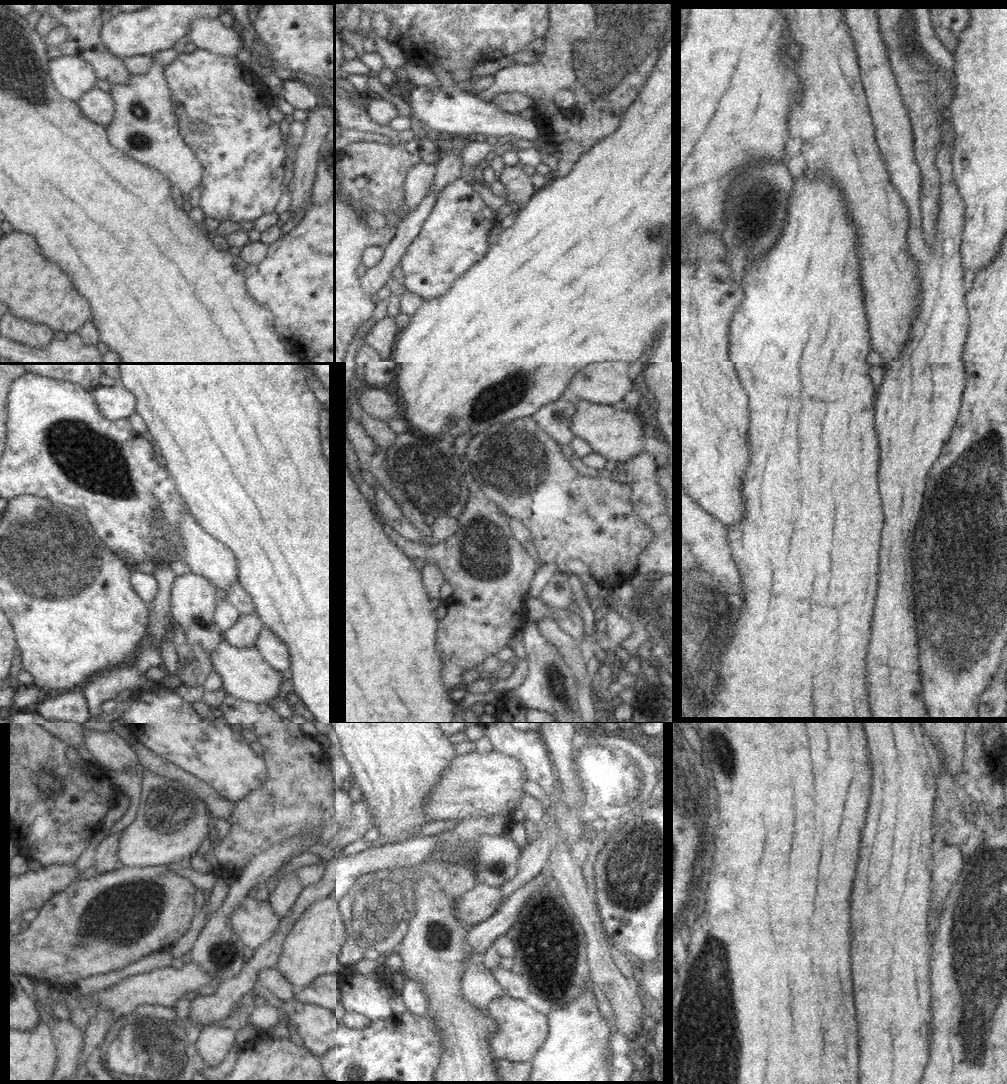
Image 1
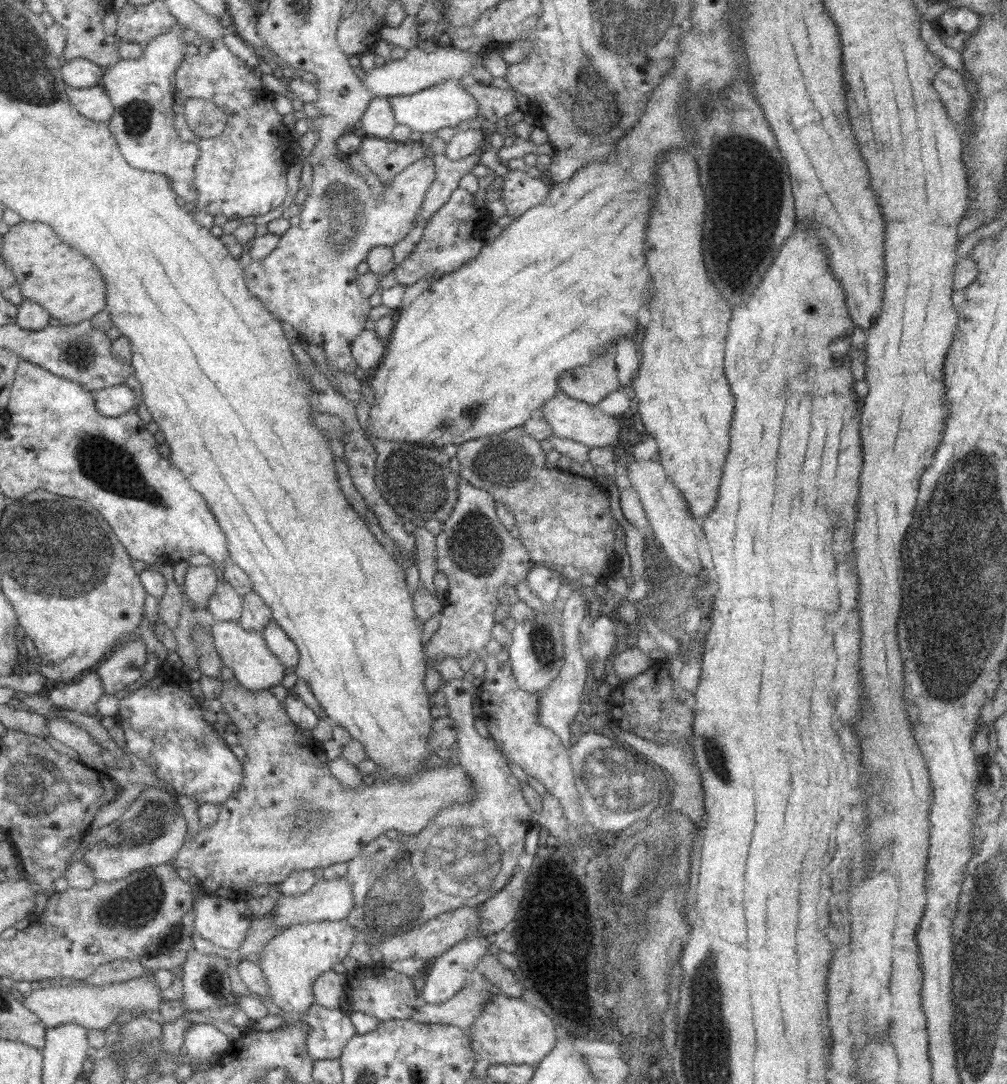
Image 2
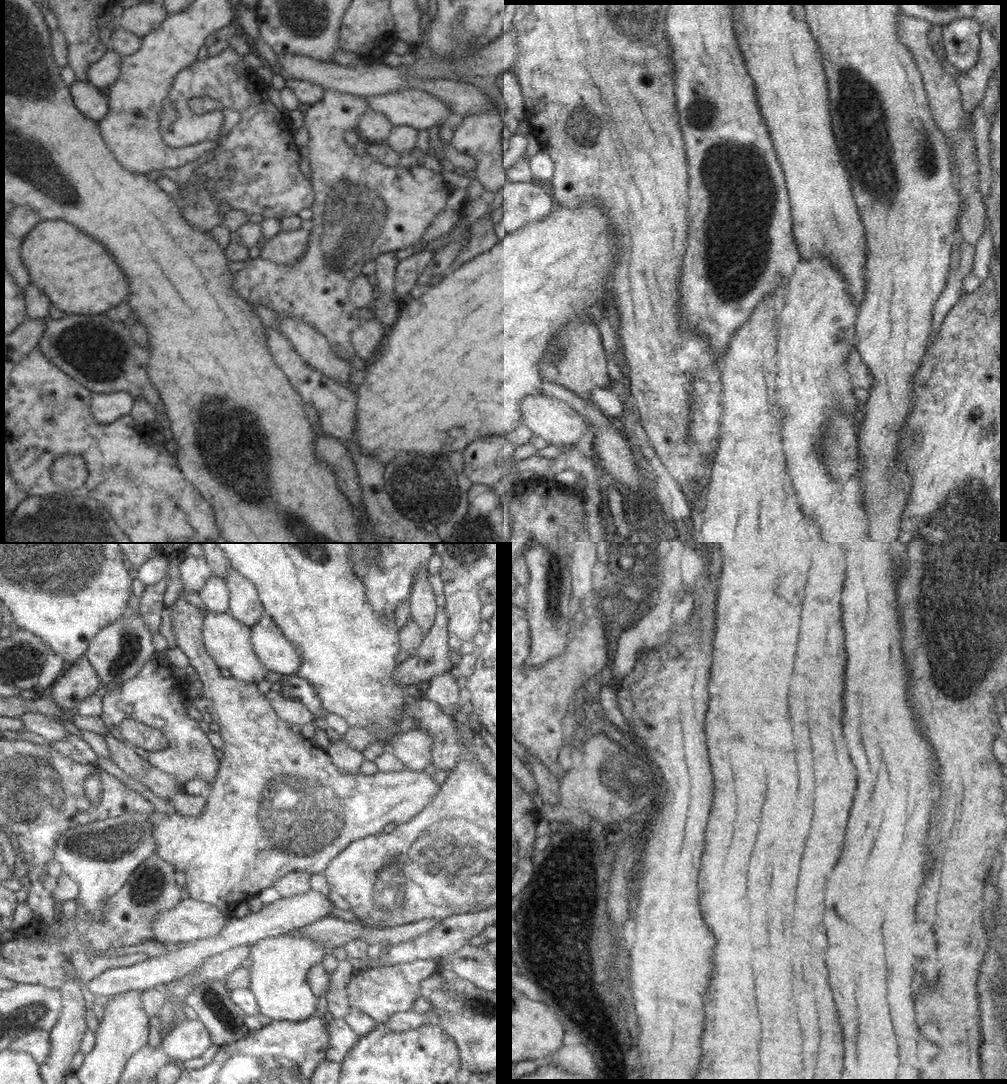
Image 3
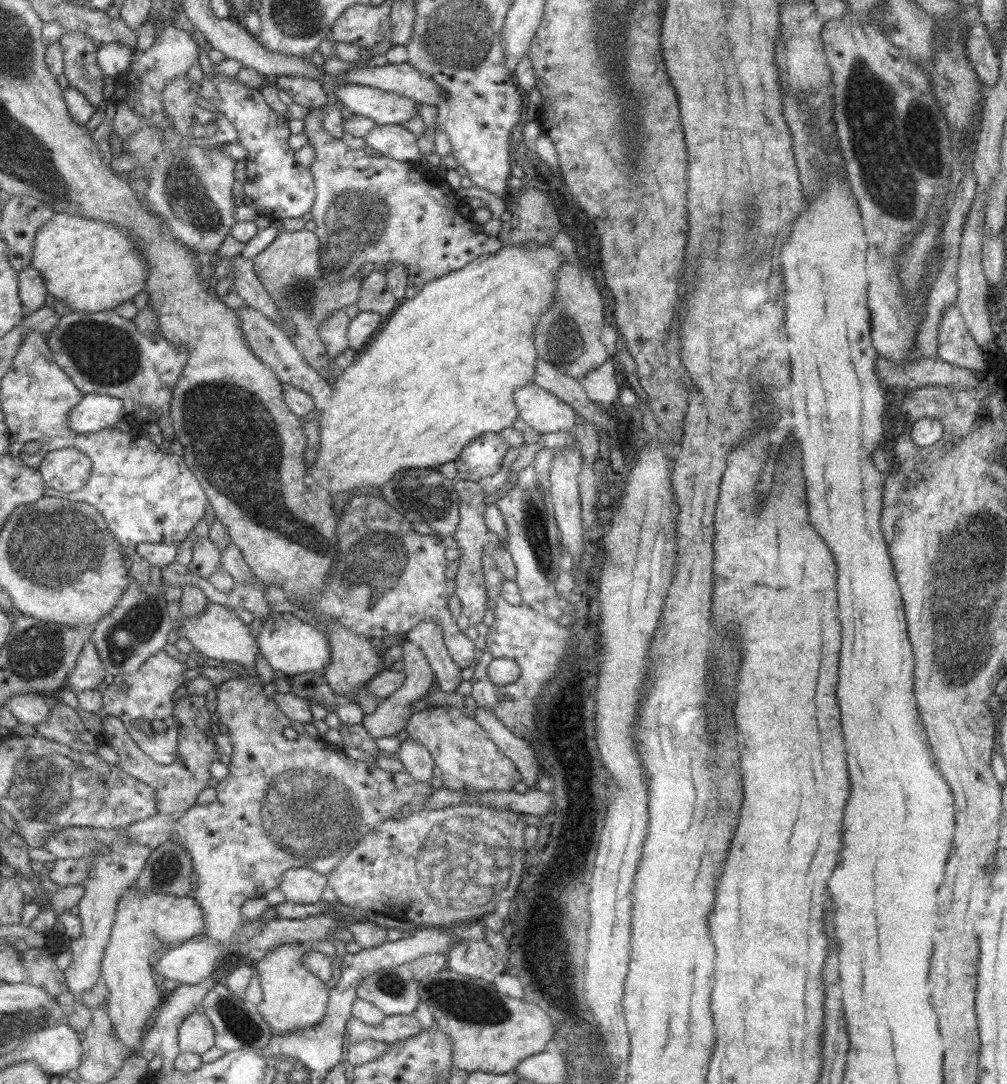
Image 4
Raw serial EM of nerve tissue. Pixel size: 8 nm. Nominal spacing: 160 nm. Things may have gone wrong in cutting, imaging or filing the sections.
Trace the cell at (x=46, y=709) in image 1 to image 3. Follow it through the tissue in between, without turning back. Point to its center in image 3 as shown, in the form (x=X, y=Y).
(x=80, y=682)

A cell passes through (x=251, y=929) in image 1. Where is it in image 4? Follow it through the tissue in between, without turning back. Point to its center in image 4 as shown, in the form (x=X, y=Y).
(x=144, y=922)

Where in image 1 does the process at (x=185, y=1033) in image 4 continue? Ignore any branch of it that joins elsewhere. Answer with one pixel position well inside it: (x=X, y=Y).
(x=214, y=1042)

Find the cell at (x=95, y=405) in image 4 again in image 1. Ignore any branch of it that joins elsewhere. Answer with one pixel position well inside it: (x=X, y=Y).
(x=116, y=402)

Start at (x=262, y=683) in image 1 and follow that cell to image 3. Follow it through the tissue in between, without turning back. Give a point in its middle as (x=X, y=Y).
(x=228, y=642)

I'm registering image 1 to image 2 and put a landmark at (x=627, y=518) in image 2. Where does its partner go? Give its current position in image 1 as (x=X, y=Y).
(x=636, y=517)

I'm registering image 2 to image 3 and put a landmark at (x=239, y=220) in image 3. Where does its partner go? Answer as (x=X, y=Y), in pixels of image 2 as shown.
(x=235, y=220)

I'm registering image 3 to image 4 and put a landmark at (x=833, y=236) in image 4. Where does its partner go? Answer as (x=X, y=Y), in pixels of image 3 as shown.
(x=825, y=241)

